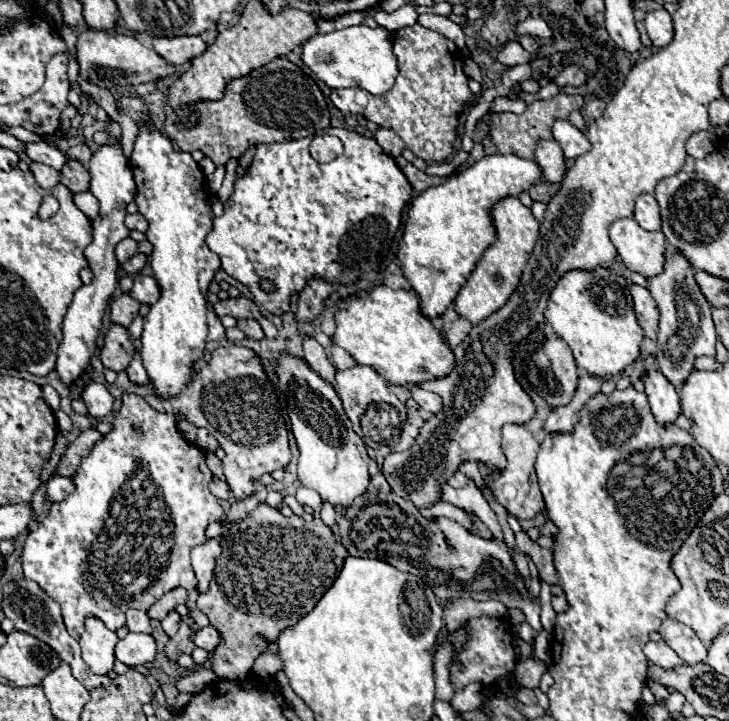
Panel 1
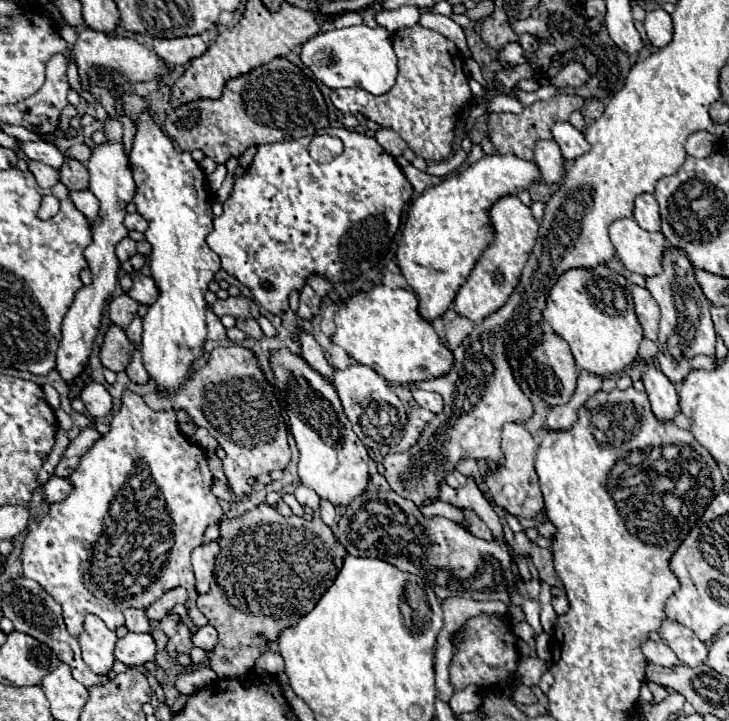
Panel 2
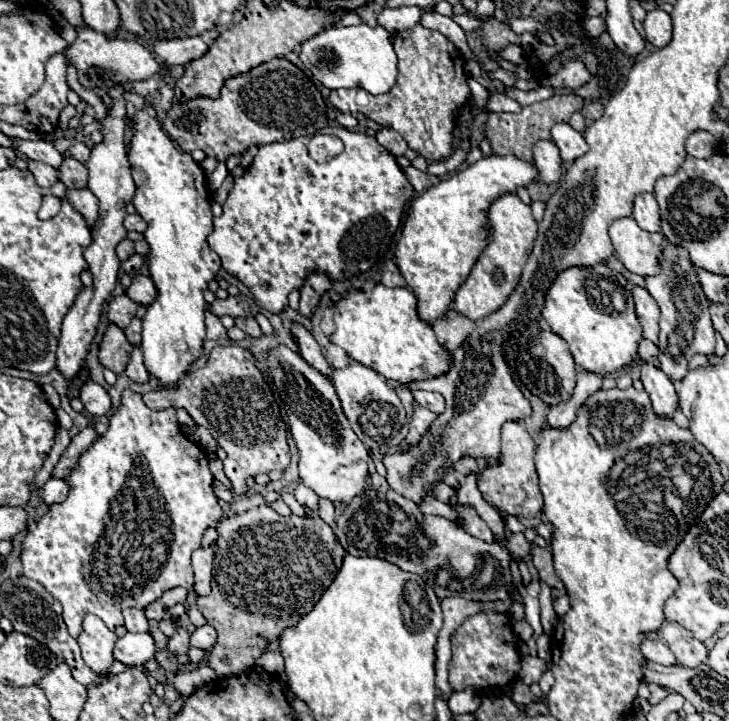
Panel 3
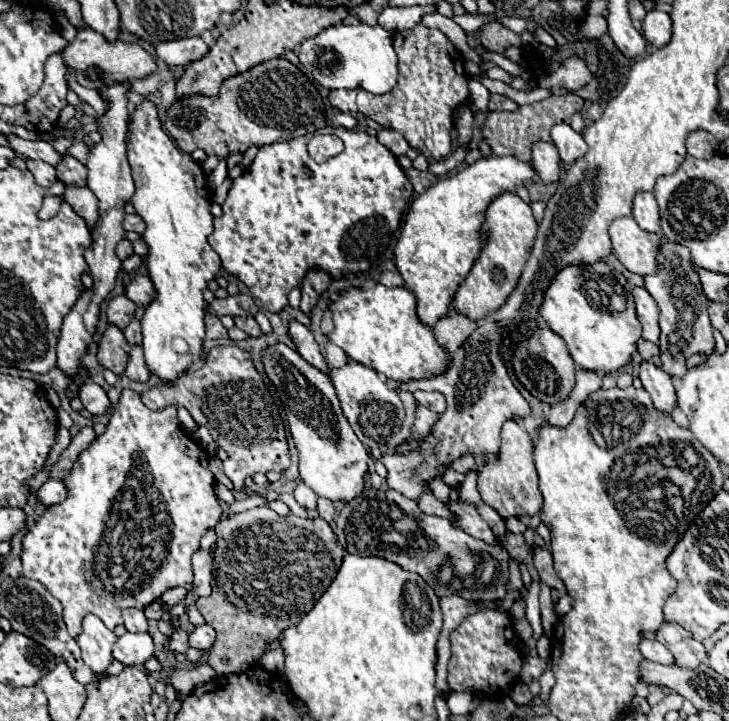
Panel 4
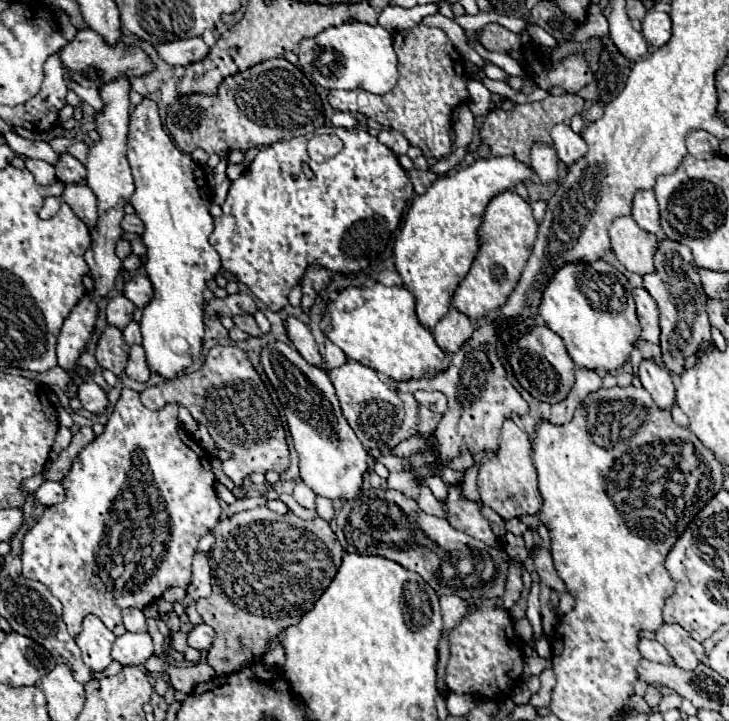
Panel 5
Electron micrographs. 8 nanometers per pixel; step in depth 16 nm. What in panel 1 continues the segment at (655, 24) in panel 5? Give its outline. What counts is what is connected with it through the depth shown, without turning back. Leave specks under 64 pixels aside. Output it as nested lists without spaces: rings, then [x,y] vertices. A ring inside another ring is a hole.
[[[666,10],[648,12],[646,20],[644,20],[644,26],[646,26],[648,38],[652,40],[652,44],[656,48],[664,48],[666,44],[672,42],[674,28],[672,28],[672,18],[670,18],[670,14]]]

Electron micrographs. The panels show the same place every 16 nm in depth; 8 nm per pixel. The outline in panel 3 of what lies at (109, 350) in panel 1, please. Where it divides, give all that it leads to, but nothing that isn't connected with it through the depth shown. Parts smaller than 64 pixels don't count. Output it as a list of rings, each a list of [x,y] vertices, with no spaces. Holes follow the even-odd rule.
[[[110,324],[98,348],[100,364],[104,368],[110,368],[114,374],[122,374],[130,360],[130,352],[132,352],[132,344],[128,344],[124,332],[118,326]]]

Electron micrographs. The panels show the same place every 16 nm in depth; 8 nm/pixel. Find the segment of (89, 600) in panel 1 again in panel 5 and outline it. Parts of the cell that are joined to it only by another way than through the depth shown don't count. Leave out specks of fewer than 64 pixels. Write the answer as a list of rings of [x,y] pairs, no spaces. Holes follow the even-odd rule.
[[[122,388],[104,432],[76,456],[68,476],[60,484],[64,484],[66,500],[62,504],[48,506],[40,520],[26,532],[22,540],[22,564],[26,578],[42,582],[62,602],[64,622],[70,636],[82,632],[82,620],[86,614],[98,616],[104,626],[112,630],[122,622],[120,612],[124,608],[132,606],[142,610],[158,600],[166,588],[188,586],[192,556],[198,540],[210,532],[222,514],[220,500],[214,492],[216,476],[210,468],[210,454],[190,432],[182,428],[178,420],[178,404],[172,402],[160,410],[148,410],[142,406],[138,392],[132,388]]]

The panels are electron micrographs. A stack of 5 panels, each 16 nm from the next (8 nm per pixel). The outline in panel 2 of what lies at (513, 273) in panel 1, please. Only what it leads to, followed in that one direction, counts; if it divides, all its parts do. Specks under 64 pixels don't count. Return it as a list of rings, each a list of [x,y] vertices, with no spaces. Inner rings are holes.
[[[502,196],[492,204],[488,210],[490,226],[494,230],[494,242],[488,244],[488,248],[482,252],[480,260],[472,268],[468,280],[460,286],[456,298],[454,298],[454,310],[462,316],[466,316],[472,322],[478,322],[486,318],[488,314],[502,308],[512,294],[512,290],[520,282],[522,268],[534,248],[534,242],[538,238],[538,222],[534,224],[534,216],[530,206],[522,204],[518,196]]]

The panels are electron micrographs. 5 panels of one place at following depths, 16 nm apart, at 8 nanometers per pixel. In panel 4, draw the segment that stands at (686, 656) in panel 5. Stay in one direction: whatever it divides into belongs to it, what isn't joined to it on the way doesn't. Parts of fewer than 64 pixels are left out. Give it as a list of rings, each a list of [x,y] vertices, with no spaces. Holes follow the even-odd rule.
[[[664,622],[656,632],[656,640],[672,652],[676,666],[680,668],[694,670],[698,664],[704,662],[706,656],[704,646],[698,640],[694,640],[688,630],[680,628],[680,624]]]

